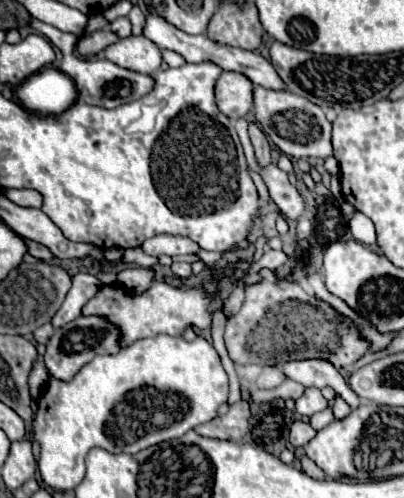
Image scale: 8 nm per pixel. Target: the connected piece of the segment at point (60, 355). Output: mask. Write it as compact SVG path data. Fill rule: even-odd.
M78 316L76 320L68 322L68 326L62 326L60 330L56 330L54 336L48 340L44 362L46 362L46 370L52 378L68 382L94 356L116 354L118 350L120 348L116 346L116 330L112 330L112 326L108 326L108 322L104 322L104 318Z

